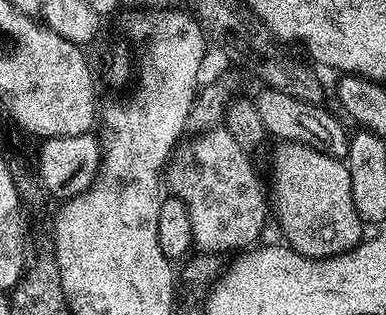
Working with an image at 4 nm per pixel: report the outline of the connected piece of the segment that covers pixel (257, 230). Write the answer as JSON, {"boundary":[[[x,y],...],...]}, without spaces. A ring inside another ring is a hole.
{"boundary":[[[217,125],[212,129],[202,130],[201,135],[197,135],[189,144],[184,147],[184,145],[178,146],[176,148],[175,154],[170,158],[167,164],[167,187],[169,187],[174,196],[183,201],[185,208],[187,208],[189,216],[191,217],[191,227],[193,229],[193,247],[196,248],[198,252],[206,253],[209,255],[222,256],[223,251],[233,251],[232,253],[240,252],[242,249],[249,249],[258,242],[257,239],[265,231],[265,211],[267,215],[267,191],[261,188],[261,183],[257,180],[257,171],[253,168],[253,163],[251,160],[250,152],[243,149],[243,145],[239,145],[239,141],[235,141],[235,137],[231,137],[231,133],[225,130],[224,126]]]}

